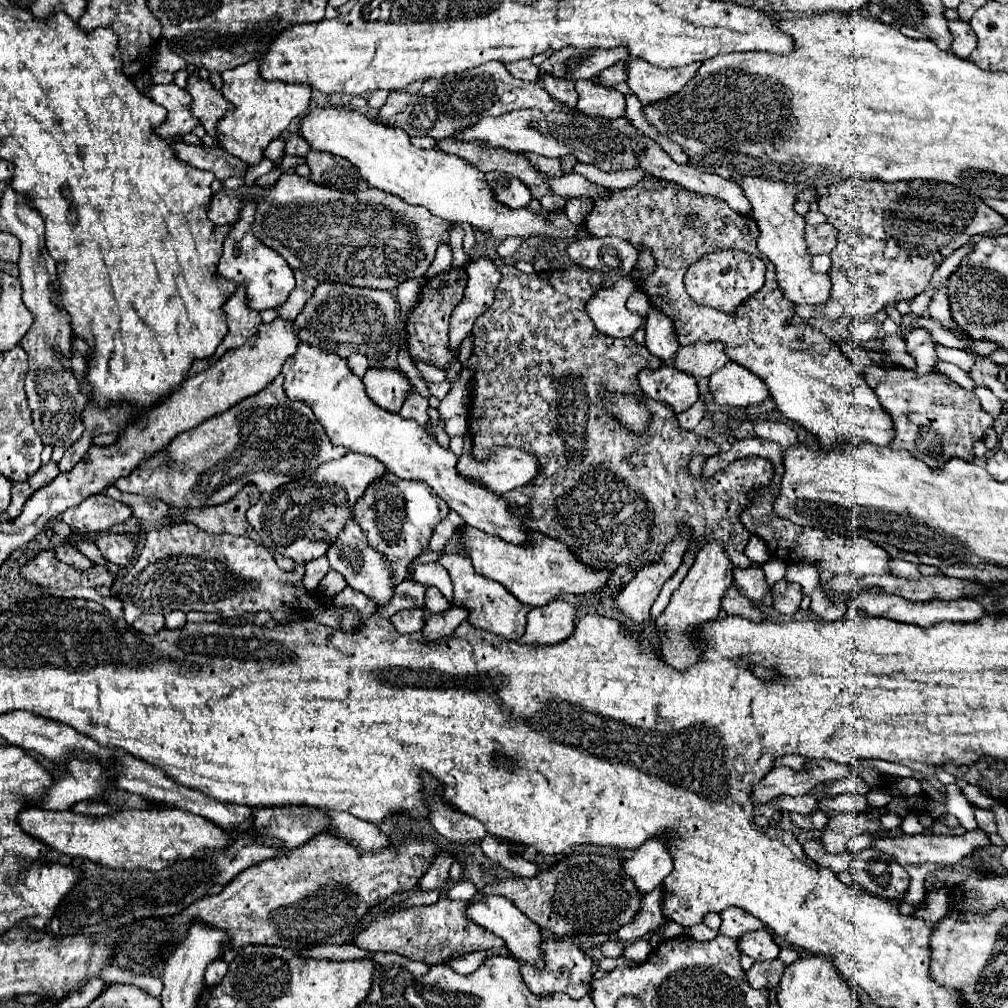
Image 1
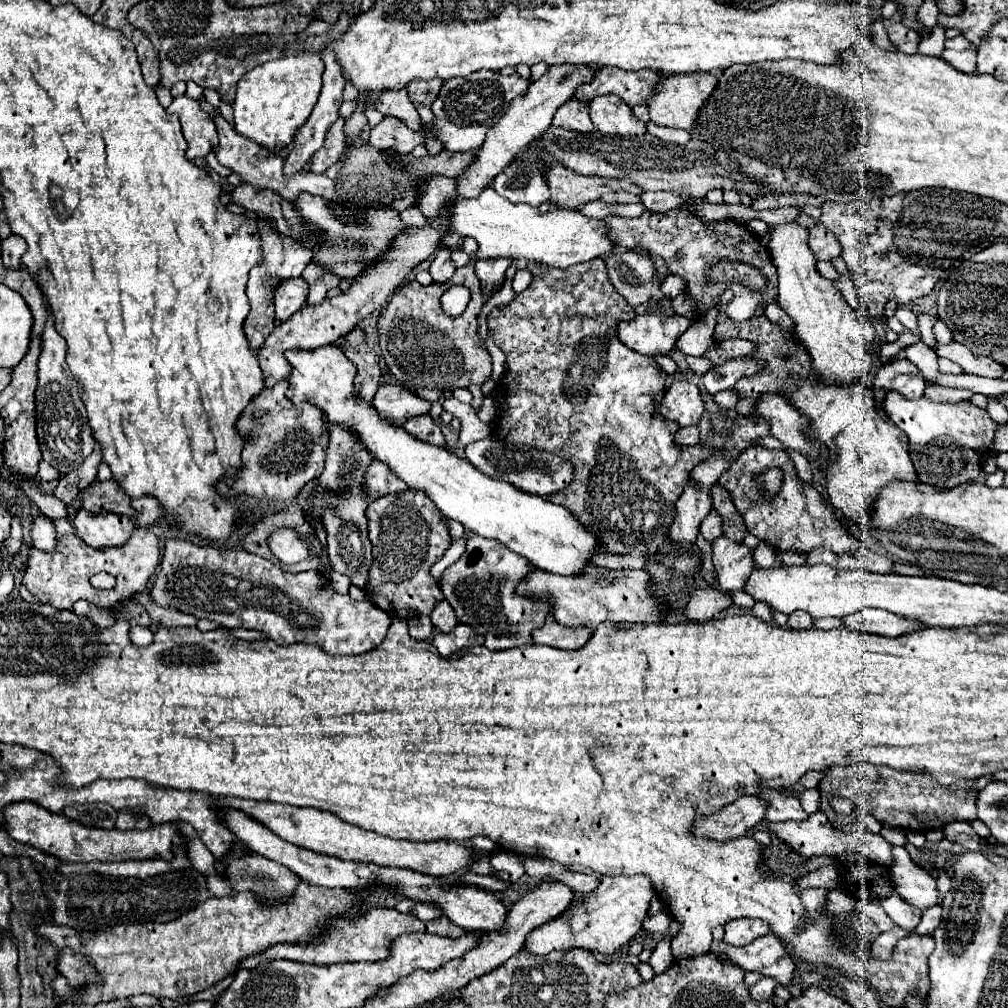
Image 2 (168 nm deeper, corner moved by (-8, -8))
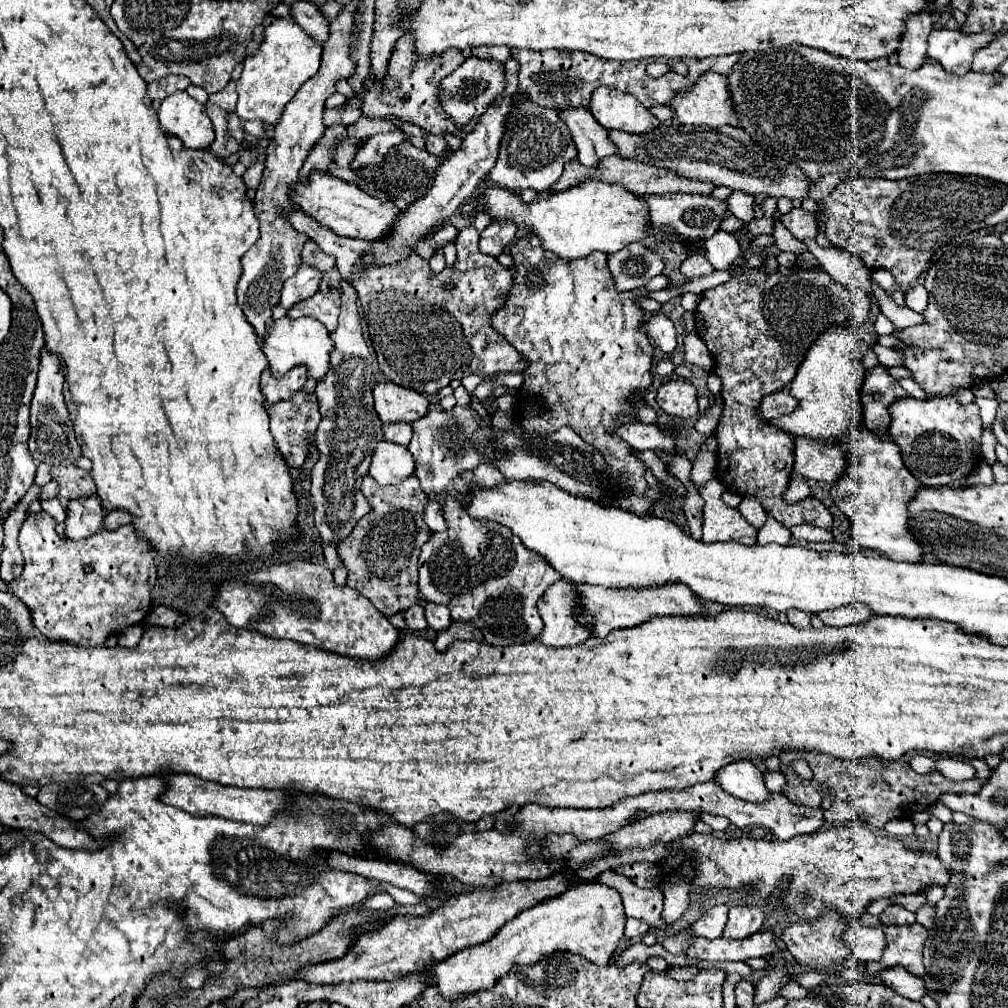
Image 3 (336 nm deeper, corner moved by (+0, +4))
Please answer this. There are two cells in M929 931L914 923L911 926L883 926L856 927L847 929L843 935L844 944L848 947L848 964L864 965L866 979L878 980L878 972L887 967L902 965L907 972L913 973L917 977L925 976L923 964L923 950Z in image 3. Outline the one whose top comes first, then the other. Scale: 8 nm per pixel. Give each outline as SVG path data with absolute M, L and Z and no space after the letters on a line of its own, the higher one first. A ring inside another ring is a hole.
M914 923L911 926L883 926L885 950L880 961L866 964L866 979L878 980L878 972L887 967L902 965L917 977L925 976L923 950L929 931Z
M883 925L874 927L856 927L847 929L843 935L844 944L848 947L848 964L864 965L880 961L885 950Z

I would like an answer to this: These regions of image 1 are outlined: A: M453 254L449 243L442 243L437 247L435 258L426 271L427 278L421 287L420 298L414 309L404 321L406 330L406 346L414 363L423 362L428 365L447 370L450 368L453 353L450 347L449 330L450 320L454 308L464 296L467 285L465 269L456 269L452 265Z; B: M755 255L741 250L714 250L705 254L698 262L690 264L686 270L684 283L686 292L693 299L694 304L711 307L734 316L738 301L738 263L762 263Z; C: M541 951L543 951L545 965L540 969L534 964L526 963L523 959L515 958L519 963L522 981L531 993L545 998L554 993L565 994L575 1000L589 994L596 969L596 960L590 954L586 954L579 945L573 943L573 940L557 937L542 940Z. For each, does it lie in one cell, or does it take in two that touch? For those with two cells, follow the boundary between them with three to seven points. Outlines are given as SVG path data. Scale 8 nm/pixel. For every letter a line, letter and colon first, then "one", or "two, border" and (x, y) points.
A: two, border (452, 265), (448, 270), (427, 279)
B: one
C: one

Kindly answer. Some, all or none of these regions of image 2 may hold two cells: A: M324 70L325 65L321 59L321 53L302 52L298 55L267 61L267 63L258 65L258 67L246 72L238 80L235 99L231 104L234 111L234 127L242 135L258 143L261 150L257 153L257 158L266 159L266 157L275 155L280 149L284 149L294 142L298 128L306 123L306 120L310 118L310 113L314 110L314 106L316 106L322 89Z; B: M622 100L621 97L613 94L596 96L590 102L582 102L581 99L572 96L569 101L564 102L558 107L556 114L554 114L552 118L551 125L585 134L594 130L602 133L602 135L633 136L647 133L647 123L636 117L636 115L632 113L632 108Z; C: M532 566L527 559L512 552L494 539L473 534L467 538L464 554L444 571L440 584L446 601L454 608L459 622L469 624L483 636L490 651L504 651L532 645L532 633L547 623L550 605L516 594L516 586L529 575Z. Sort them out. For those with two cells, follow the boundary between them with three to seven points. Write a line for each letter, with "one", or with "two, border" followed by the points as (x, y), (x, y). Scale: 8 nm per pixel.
A: one
B: two, border (589, 102), (588, 115), (595, 129)
C: one

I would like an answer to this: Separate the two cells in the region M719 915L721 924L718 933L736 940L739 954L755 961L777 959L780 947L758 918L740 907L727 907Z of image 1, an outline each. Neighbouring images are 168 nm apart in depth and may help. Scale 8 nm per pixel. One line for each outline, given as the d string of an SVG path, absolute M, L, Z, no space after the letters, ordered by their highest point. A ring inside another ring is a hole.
M727 907L719 914L721 924L719 934L738 940L747 931L756 931L756 929L764 928L764 924L754 915L743 911L740 907Z
M766 928L747 931L736 940L739 954L746 955L755 961L771 961L777 959L780 947L775 943L773 934Z

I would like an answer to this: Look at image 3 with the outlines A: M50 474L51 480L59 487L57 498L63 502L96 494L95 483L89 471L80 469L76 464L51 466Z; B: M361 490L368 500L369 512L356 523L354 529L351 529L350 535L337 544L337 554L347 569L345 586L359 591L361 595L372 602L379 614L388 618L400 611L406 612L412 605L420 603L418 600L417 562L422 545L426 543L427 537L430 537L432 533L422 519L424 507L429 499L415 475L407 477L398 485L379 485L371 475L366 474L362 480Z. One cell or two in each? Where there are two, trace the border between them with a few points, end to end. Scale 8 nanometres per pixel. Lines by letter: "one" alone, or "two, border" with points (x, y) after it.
A: one
B: one

